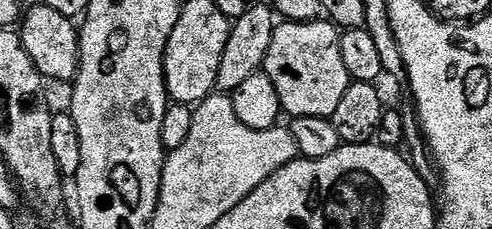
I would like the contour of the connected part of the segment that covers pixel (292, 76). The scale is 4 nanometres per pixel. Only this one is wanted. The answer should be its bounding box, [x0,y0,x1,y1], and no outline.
[264,19,352,118]

